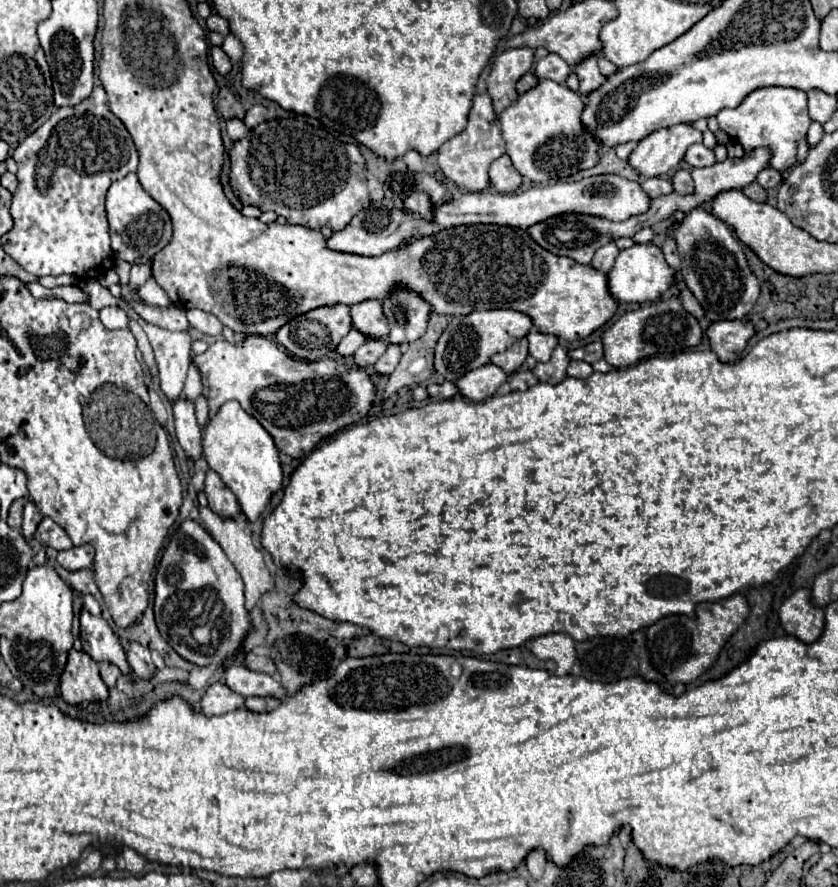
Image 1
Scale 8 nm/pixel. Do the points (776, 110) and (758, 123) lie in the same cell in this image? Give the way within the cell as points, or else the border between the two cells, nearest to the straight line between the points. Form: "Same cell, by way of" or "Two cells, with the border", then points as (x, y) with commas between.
Same cell, by way of (769, 107)

